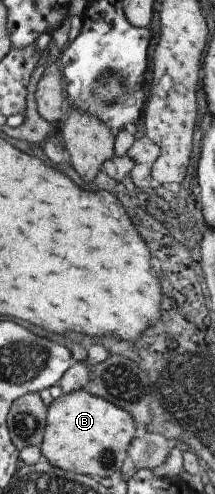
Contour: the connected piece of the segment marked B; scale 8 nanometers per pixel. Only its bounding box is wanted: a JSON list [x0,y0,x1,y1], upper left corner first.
[40,390,139,478]

